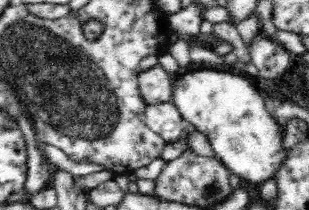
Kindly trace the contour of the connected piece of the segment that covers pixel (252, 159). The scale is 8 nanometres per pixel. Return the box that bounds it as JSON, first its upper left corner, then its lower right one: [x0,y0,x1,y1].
[172,68,288,185]

